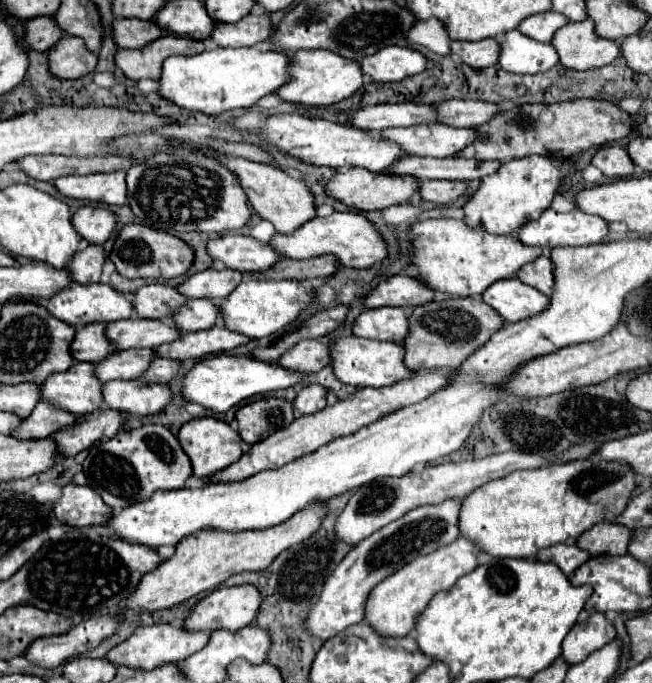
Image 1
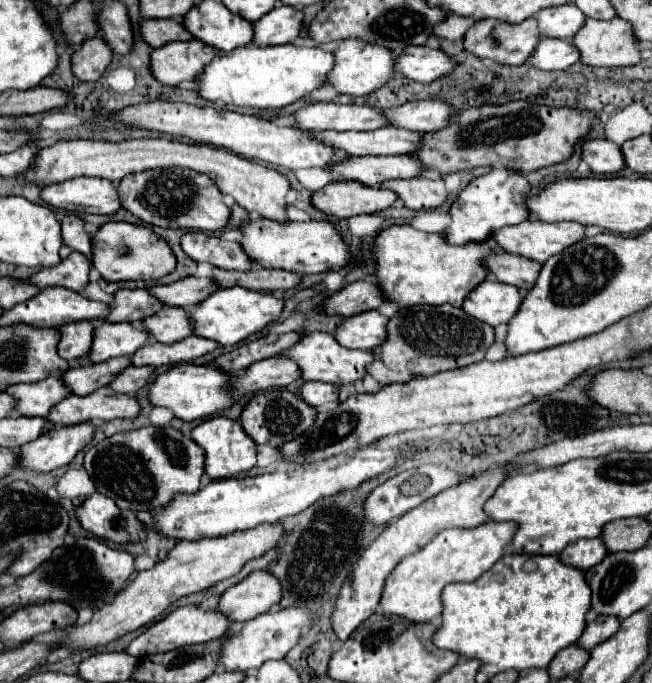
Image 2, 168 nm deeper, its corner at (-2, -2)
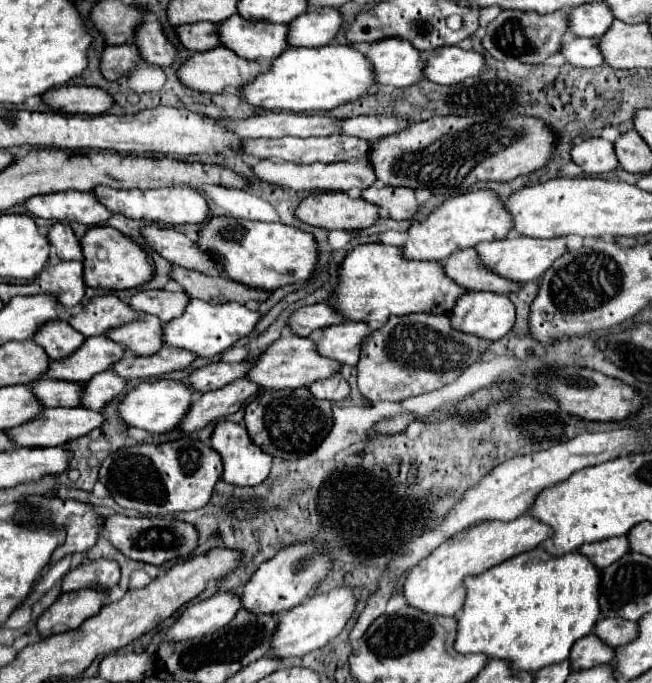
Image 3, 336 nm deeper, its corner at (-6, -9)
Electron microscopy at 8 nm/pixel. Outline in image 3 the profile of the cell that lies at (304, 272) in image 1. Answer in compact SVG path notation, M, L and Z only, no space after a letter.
M172 268L170 270L170 280L178 282L188 298L200 298L212 304L218 302L248 302L248 300L266 300L268 292L258 292L258 290L248 290L248 286L240 286L238 282L232 282L230 278L224 276L204 276L196 270L186 270L186 268Z

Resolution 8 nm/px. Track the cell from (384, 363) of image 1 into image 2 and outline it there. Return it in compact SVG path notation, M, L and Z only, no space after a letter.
M308 333L296 347L290 347L284 351L284 355L296 359L296 363L302 369L302 379L304 381L324 381L332 385L346 385L354 383L366 377L366 367L374 361L372 351L362 351L362 349L346 349L342 347L332 333Z

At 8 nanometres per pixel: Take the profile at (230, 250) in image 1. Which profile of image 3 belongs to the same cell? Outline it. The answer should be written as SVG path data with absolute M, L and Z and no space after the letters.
M146 224L140 228L140 234L144 236L146 246L166 258L172 266L190 268L204 274L214 274L214 270L220 272L216 260L198 250L198 246L182 232L176 232L172 228L160 228L158 224Z

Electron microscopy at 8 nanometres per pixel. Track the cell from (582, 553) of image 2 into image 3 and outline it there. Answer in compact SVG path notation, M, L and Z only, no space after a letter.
M626 536L606 538L604 542L592 542L592 544L584 544L580 548L580 552L584 556L588 556L592 560L592 564L596 564L598 568L606 568L612 562L620 560L628 550L630 550L630 544L628 544Z

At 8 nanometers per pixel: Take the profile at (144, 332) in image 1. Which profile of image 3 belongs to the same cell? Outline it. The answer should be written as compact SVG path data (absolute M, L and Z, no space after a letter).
M106 336L86 338L84 344L70 356L60 360L50 360L46 378L64 382L88 382L92 374L104 372L124 356L124 348L116 346Z

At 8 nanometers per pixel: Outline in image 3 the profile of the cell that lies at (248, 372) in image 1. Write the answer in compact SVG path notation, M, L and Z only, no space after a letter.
M168 378L152 380L152 382L140 382L118 404L118 416L128 426L142 428L142 430L152 432L152 434L162 434L162 432L170 432L178 426L180 418L184 416L184 412L190 406L190 402L192 402L192 390L188 390L188 386L184 386L184 382L168 380Z

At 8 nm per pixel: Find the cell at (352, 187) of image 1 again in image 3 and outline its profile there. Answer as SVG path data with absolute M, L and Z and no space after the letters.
M316 192L300 202L294 216L304 224L326 230L362 230L362 228L370 228L378 220L378 206L372 206L362 198L350 198L344 192Z

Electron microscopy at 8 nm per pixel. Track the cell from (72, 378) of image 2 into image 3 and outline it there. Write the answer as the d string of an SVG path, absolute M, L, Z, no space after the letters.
M40 378L36 382L26 384L42 408L58 408L58 406L80 406L80 386L78 382L56 382L50 378Z

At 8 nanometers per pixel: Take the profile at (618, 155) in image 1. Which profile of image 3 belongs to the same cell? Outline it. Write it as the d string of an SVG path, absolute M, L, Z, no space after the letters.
M588 138L578 142L570 150L572 160L584 170L584 174L604 174L618 166L618 158L614 154L614 146L602 138Z

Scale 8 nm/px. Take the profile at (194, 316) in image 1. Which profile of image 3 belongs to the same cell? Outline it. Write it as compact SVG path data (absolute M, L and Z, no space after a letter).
M140 314L132 322L108 330L106 336L112 342L124 346L126 352L132 352L136 356L148 356L164 346L164 342L160 342L160 324L160 318Z

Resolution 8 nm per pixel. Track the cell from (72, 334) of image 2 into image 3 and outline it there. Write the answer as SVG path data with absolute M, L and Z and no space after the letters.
M50 320L34 332L32 340L46 350L50 360L54 360L66 358L68 354L78 350L84 342L84 336L72 326L68 326L68 322L64 320Z

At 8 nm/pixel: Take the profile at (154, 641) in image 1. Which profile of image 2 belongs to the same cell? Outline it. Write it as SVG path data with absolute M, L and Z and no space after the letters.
M180 607L180 609L172 611L172 613L168 613L162 621L148 627L142 635L138 635L126 647L126 653L140 659L140 657L146 657L146 655L166 653L166 651L172 651L172 649L178 649L178 647L184 647L184 645L198 645L198 643L216 641L216 639L226 635L228 625L230 623L216 611L202 611L198 607Z

